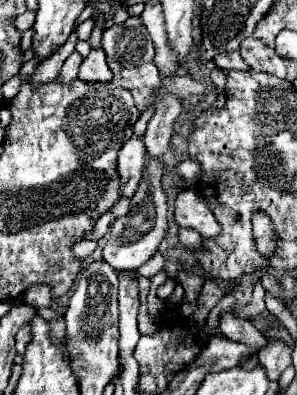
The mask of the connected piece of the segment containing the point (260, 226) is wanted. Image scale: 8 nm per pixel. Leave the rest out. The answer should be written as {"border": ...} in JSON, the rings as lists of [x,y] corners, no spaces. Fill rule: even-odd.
{"border":[[[257,209],[253,211],[251,215],[251,223],[253,223],[253,235],[255,235],[255,245],[257,245],[257,251],[271,259],[275,255],[275,249],[277,249],[277,243],[279,243],[279,235],[275,231],[275,223],[271,221],[271,217]]]}

